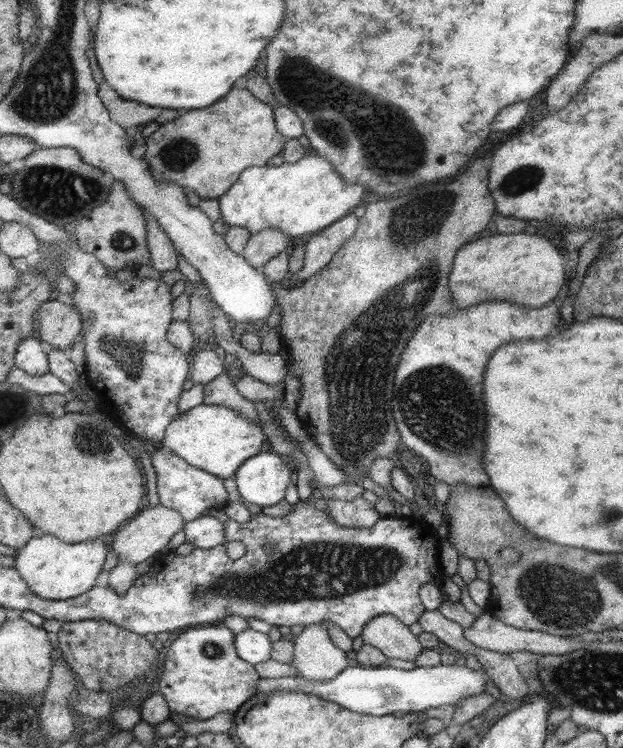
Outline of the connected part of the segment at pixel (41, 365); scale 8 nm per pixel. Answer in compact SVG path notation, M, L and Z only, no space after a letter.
M28 338L19 346L16 356L17 366L24 368L32 376L43 377L51 372L51 360L49 347L44 341L36 338Z

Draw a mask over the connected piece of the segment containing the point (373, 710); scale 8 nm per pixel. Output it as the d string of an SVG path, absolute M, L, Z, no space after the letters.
M450 664L432 666L432 668L415 667L403 670L389 666L348 666L332 680L302 680L294 676L261 679L256 684L255 696L268 696L282 691L310 693L324 700L343 705L352 712L372 716L392 715L394 712L418 713L423 715L428 708L444 705L456 706L460 699L468 695L478 695L486 690L488 674L484 668L472 670L466 665Z

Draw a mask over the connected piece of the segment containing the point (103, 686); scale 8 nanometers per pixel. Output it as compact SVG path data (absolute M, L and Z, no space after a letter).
M79 620L62 624L59 648L84 686L95 695L117 692L156 663L158 652L145 636L105 620Z

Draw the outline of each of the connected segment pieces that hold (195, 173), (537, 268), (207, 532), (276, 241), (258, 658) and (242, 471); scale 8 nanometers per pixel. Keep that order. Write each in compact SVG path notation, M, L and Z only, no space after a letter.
M233 86L231 90L228 96L223 97L224 100L220 100L220 104L212 104L212 108L192 110L174 122L161 120L160 128L146 138L144 156L156 179L168 179L179 184L184 191L196 192L201 199L219 199L248 168L266 166L272 156L281 154L287 138L278 129L272 105L254 97L247 88Z
M522 232L508 236L504 234L488 236L460 248L460 256L456 256L456 264L450 276L450 289L456 299L458 310L492 300L511 301L530 308L543 308L545 304L558 298L556 294L558 290L562 290L564 282L566 274L560 250L546 238Z
M200 516L186 522L183 530L186 532L186 542L198 549L212 549L225 541L224 524L212 516Z
M266 228L248 239L243 254L257 269L262 267L278 252L286 250L290 237L280 229Z
M250 627L235 634L235 648L239 656L253 665L270 660L271 644L268 634Z
M269 449L243 463L234 478L244 500L262 508L270 507L284 498L290 468L280 460L279 453Z

